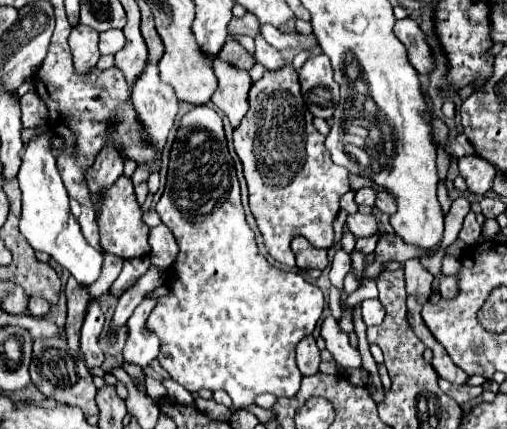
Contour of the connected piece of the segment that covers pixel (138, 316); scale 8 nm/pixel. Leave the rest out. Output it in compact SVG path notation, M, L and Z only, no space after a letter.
M145 298L133 312L133 316L127 320L127 328L129 328L129 336L127 336L127 344L123 348L123 356L127 362L133 362L141 368L149 366L157 354L159 354L159 340L155 334L151 334L145 328L145 320L149 316L149 312L155 308L157 298Z

